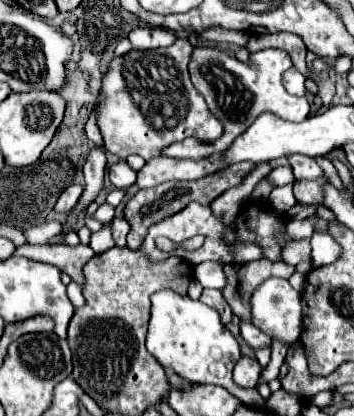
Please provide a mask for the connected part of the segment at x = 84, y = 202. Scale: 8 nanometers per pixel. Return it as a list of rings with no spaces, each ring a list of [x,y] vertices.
[[[92,147],[92,149],[90,149],[90,155],[88,155],[88,161],[86,161],[86,165],[84,165],[84,179],[86,179],[84,193],[82,193],[78,205],[68,213],[68,221],[64,223],[62,231],[50,241],[52,245],[54,245],[54,243],[64,243],[66,235],[76,229],[80,215],[84,215],[86,207],[88,207],[88,205],[98,197],[98,193],[102,191],[102,187],[104,187],[104,175],[106,175],[106,155],[104,155],[104,149],[102,149],[102,147]]]

